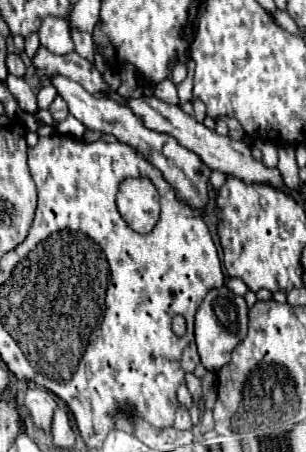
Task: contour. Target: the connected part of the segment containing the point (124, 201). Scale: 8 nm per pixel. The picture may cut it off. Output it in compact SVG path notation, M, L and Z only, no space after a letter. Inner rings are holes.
M130 177L120 183L116 207L136 233L150 233L160 219L160 195L148 177Z

